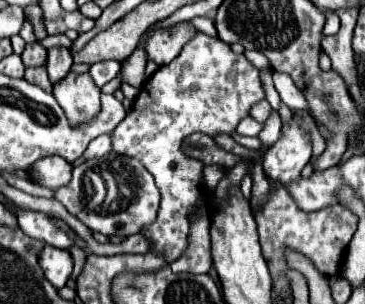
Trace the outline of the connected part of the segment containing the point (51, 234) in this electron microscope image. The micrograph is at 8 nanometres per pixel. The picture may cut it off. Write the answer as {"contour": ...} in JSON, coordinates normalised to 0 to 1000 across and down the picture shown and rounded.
{"contour":[[[47,681],[47,727],[52,747],[68,760],[68,773],[107,786],[129,806],[162,813],[162,819],[189,819],[200,793],[184,780],[178,760],[167,760],[145,720],[134,720],[129,701],[101,701],[101,694],[63,694]]]}

